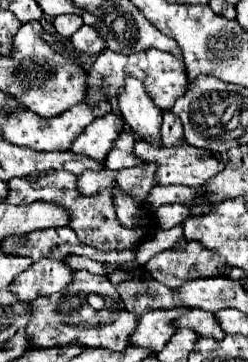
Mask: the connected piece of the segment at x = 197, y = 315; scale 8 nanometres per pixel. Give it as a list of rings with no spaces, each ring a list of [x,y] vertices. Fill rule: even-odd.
[[[189,309],[185,311],[177,321],[177,327],[189,327],[201,337],[213,337],[213,339],[223,339],[225,331],[221,331],[221,325],[217,319],[213,319],[213,313],[201,311],[201,309]]]

